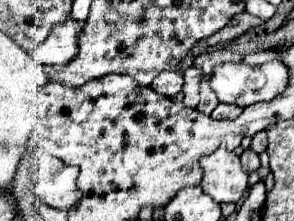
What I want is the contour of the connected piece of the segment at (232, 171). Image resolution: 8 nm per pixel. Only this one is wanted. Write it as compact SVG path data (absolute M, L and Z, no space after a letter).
M221 147L213 155L199 159L203 169L201 189L217 203L237 203L247 189L247 173L233 151Z

